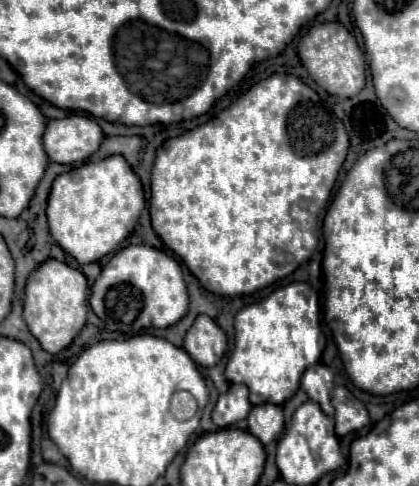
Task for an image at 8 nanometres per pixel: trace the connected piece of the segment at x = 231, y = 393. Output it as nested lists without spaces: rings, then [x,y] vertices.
[[[230,385],[230,389],[218,397],[216,407],[212,411],[212,421],[218,427],[230,427],[240,419],[246,419],[250,407],[252,405],[248,401],[248,387]]]

